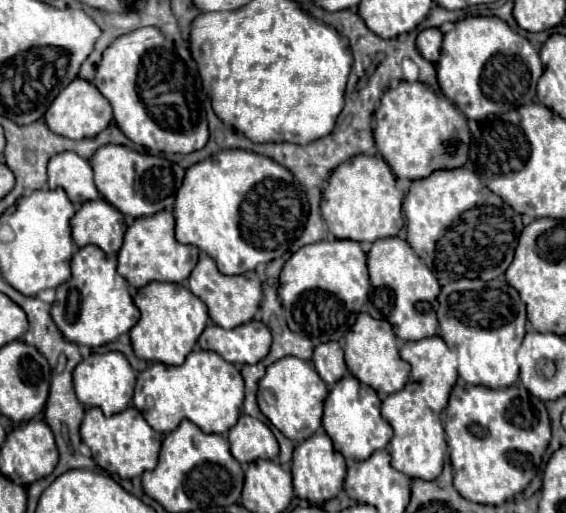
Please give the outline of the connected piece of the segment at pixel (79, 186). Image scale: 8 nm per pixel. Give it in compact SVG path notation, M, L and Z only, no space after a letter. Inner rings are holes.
M61 152L49 160L47 166L49 188L63 188L73 204L99 198L93 182L91 164L75 152Z

